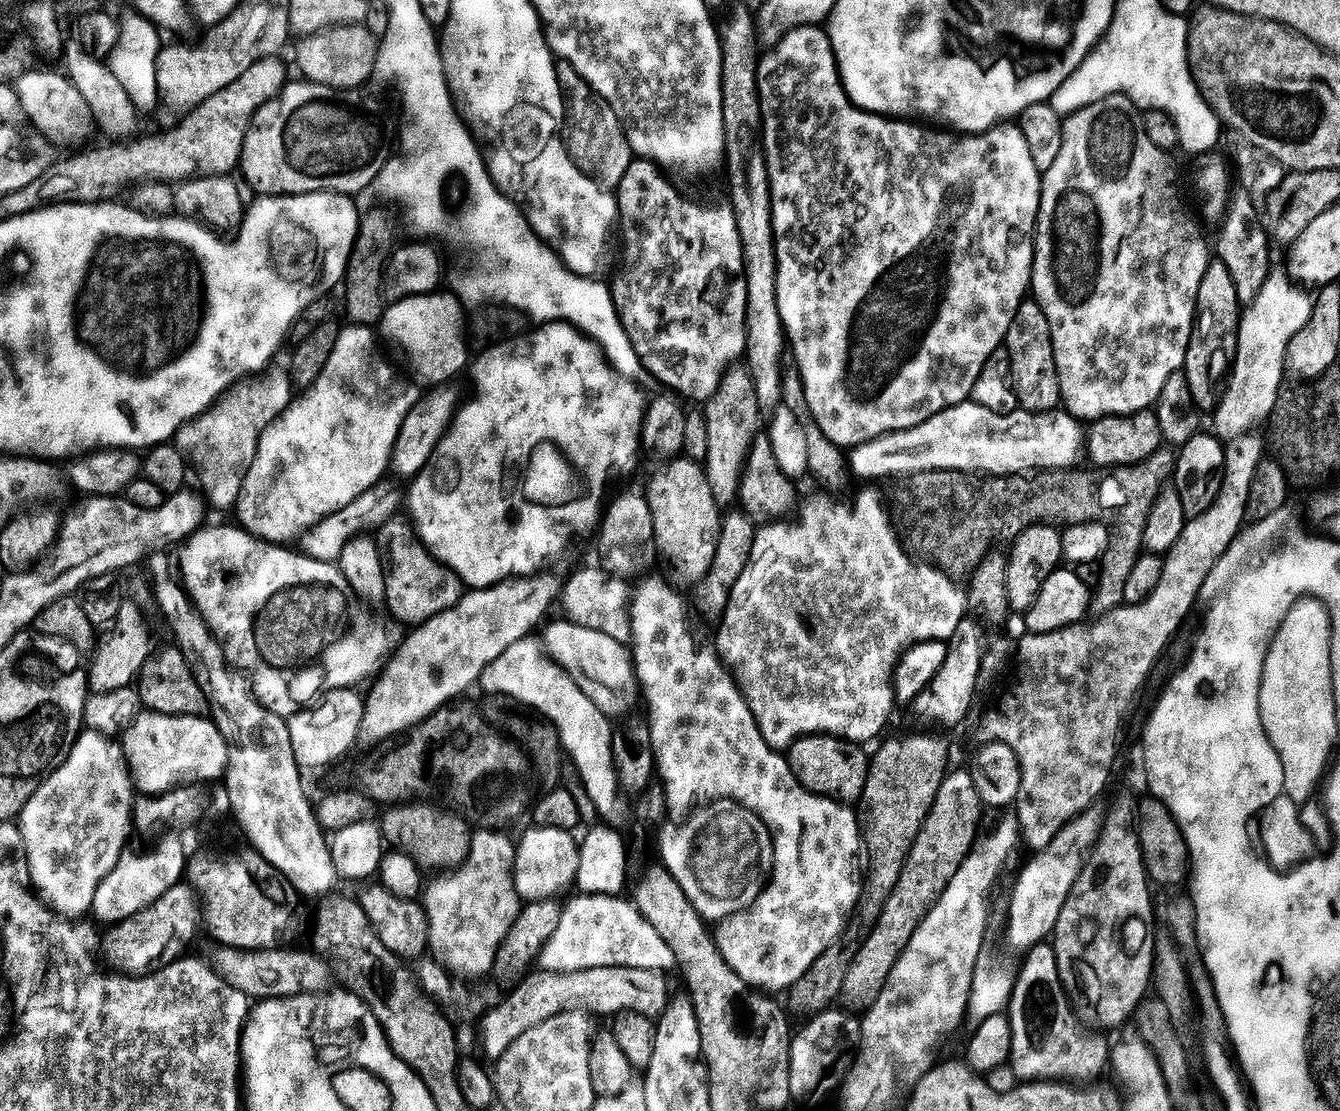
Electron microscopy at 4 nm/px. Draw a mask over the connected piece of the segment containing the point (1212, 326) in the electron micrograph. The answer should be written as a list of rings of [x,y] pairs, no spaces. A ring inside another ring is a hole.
[[[1216,258],[1209,261],[1206,274],[1203,276],[1202,286],[1197,296],[1199,316],[1196,320],[1197,336],[1190,346],[1185,364],[1184,379],[1191,392],[1193,407],[1203,415],[1211,415],[1217,407],[1218,396],[1212,388],[1212,358],[1226,340],[1233,337],[1240,326],[1242,306],[1238,302],[1237,291],[1233,279],[1230,278],[1226,264]],[[1206,413],[1206,414],[1205,414]]]

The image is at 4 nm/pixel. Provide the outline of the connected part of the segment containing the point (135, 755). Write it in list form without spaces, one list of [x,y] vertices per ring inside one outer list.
[[[144,714],[127,729],[126,734],[122,756],[131,768],[130,776],[135,787],[141,793],[156,797],[188,782],[184,780],[220,782],[225,779],[227,746],[211,719]]]

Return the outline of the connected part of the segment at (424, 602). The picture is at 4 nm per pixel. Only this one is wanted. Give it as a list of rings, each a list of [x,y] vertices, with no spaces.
[[[407,519],[389,520],[378,529],[378,545],[385,567],[386,608],[407,626],[425,624],[430,618],[455,606],[466,593],[460,575],[441,564],[420,541],[420,533]]]

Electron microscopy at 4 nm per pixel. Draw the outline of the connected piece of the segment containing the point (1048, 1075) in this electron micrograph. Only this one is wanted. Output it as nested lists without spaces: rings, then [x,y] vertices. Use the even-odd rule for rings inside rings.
[[[1043,942],[1035,945],[1027,953],[1026,962],[1023,961],[1016,979],[1016,985],[1009,1000],[1008,1017],[1012,1026],[1012,1048],[1009,1060],[1009,1069],[1020,1079],[1020,1082],[1033,1083],[1044,1079],[1060,1080],[1066,1076],[1072,1080],[1090,1080],[1098,1077],[1107,1069],[1111,1061],[1112,1038],[1111,1034],[1121,1028],[1116,1024],[1112,1026],[1100,1026],[1090,1020],[1092,1008],[1088,1004],[1092,1002],[1090,994],[1078,991],[1078,986],[1072,980],[1072,990],[1066,990],[1066,1016],[1070,1016],[1068,1026],[1053,1023],[1048,1034],[1048,1052],[1036,1050],[1031,1036],[1028,1034],[1028,1020],[1024,1013],[1028,1010],[1028,1000],[1032,999],[1036,992],[1044,989],[1048,992],[1052,988],[1050,984],[1050,956],[1056,956],[1050,942]],[[1072,1012],[1072,1014],[1070,1014]]]

